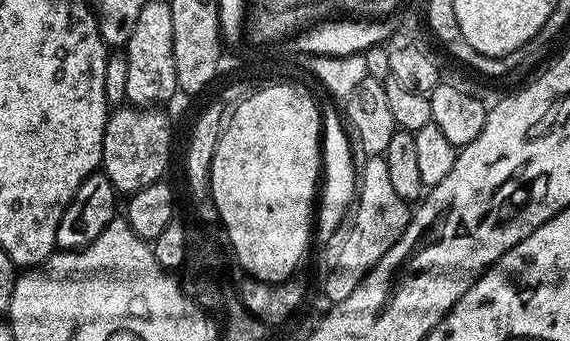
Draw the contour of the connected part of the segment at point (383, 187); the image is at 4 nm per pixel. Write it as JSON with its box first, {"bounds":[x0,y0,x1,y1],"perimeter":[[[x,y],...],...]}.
{"bounds":[321,155,411,304],"perimeter":[[[371,155],[364,161],[366,163],[362,162],[359,167],[359,186],[356,189],[355,210],[351,215],[353,228],[340,236],[341,244],[325,259],[325,276],[321,279],[321,287],[330,304],[351,297],[366,273],[389,252],[395,241],[399,241],[411,218],[410,204],[399,197],[391,186],[391,176],[387,173],[384,158]]]}

